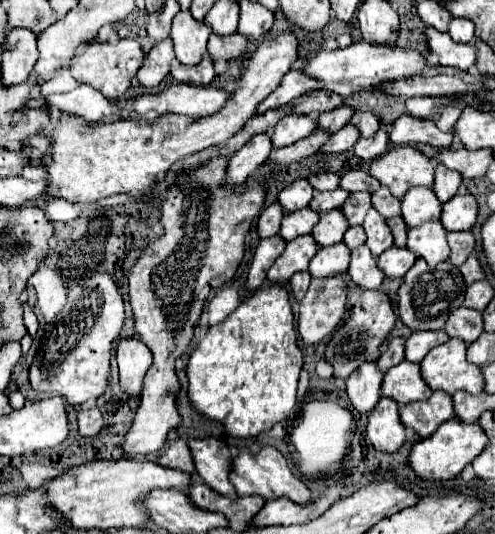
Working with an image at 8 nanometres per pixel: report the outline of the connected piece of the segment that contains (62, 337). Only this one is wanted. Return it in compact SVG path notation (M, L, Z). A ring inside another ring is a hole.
M96 274L88 278L84 284L78 284L76 288L72 288L62 312L56 316L52 324L44 326L46 332L42 336L42 342L30 366L30 386L40 392L52 392L56 396L62 396L68 400L70 406L80 406L92 398L102 396L108 384L112 342L118 338L122 324L124 324L124 300L114 280L108 274Z

